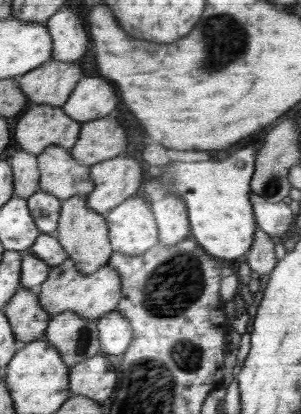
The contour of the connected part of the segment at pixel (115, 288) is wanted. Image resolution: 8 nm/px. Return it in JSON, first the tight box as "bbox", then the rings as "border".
{"bbox":[37,258,122,320],"border":[[[70,258],[51,268],[46,281],[38,286],[37,291],[40,294],[42,308],[50,313],[50,317],[54,317],[62,310],[70,309],[78,312],[82,318],[98,320],[106,313],[116,309],[118,302],[122,299],[120,274],[114,266],[108,263],[94,273],[82,274],[78,268],[74,267]]]}

